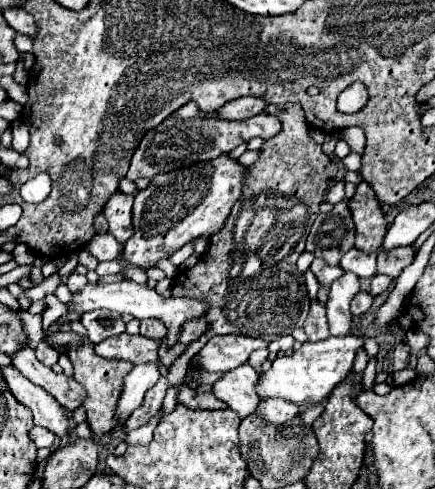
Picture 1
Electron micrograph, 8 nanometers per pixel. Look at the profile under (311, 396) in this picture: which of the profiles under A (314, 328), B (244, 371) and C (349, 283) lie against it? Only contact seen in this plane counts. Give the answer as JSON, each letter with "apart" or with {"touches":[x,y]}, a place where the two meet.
{"A":{"touches":[318,341]},"B":{"touches":[255,388]},"C":{"touches":[340,335]}}

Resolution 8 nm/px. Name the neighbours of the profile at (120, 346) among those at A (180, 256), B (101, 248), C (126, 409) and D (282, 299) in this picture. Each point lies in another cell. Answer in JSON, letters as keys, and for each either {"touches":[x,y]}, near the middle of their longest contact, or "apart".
{"A":"apart","B":"apart","C":{"touches":[152,363]},"D":{"touches":[166,372]}}

